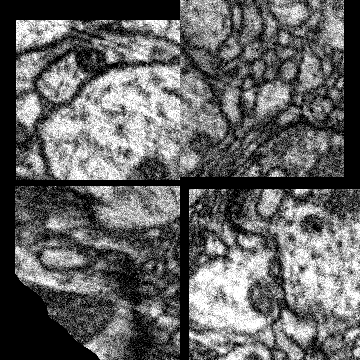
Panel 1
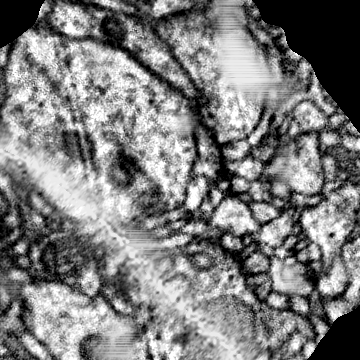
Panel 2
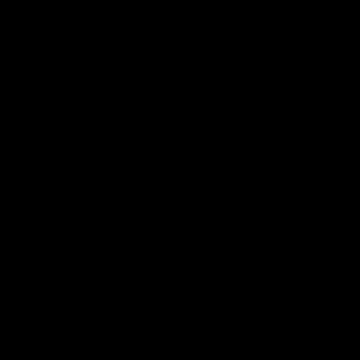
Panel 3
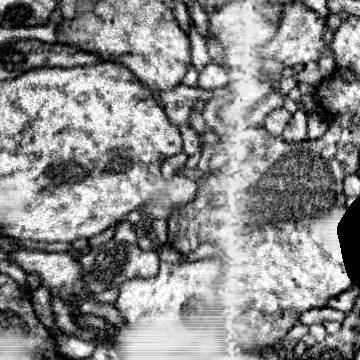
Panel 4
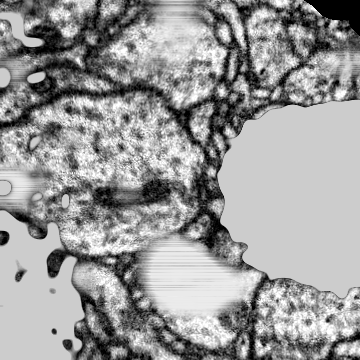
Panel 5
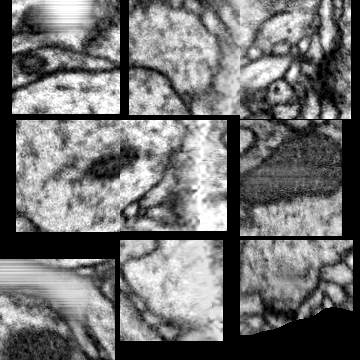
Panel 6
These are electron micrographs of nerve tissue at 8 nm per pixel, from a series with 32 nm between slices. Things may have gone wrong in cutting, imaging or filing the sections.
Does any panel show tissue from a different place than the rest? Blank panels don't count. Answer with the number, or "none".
none

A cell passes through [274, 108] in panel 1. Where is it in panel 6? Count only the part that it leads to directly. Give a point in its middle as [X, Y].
[258, 75]

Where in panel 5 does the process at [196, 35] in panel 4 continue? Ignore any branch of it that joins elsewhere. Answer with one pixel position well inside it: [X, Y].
[234, 61]

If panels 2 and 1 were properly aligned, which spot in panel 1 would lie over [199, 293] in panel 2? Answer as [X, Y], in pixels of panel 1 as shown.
[298, 168]

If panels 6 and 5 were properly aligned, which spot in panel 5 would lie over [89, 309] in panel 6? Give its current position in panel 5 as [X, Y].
[105, 298]

